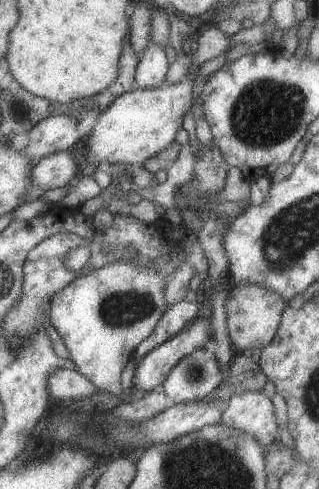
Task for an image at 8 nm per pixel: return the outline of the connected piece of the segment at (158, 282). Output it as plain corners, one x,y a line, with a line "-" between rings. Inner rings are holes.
110,259
107,265
94,272
83,272
65,289
62,289
61,292
54,295
54,299
52,300
52,322
69,350
70,359
76,363
76,369
85,377
88,377
96,385
97,389
119,395
120,393
123,393
124,385
122,384
122,373
125,371
127,364
131,361
131,358
134,357
135,350
139,347
139,344
155,331
157,324
162,318
162,315
167,311
168,307
169,305
166,302
166,277
161,272
150,266
140,266
133,262
126,262
125,260
113,263

